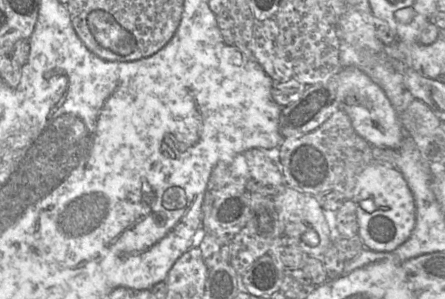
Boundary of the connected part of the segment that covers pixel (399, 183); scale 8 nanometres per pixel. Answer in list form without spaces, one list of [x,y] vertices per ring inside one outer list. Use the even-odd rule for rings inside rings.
[[[371,163],[365,167],[357,178],[352,200],[356,204],[357,234],[365,248],[376,252],[391,252],[403,244],[410,236],[415,225],[415,201],[406,180],[394,165]],[[362,191],[369,192],[369,197],[360,202],[359,196]]]

